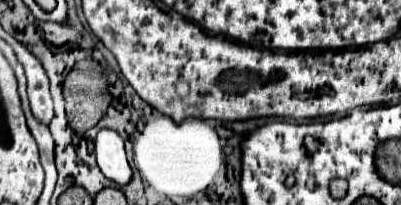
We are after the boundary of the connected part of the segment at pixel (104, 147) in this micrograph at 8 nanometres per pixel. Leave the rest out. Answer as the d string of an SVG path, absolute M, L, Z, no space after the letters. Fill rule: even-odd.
M103 129L97 135L95 141L95 155L97 155L97 165L101 169L101 173L113 181L117 187L125 187L131 181L131 167L127 163L127 155L125 155L125 145L123 139L111 131L111 129Z

